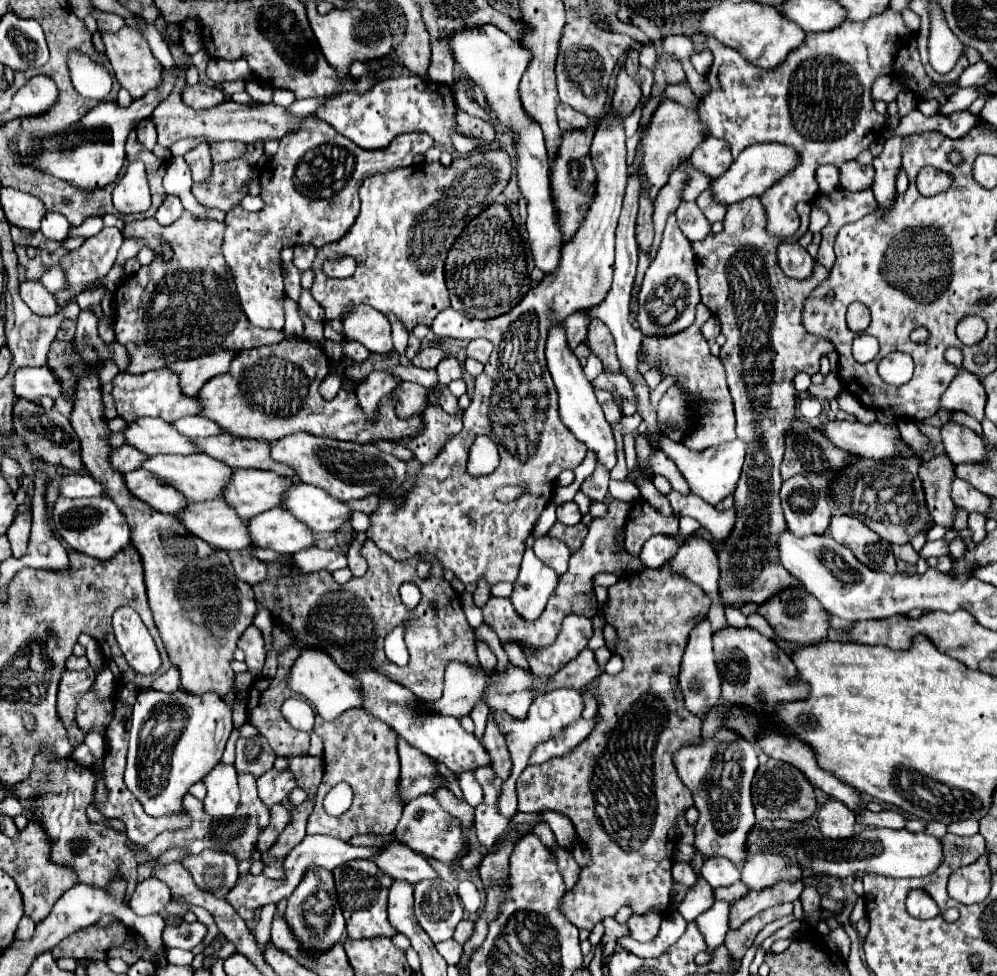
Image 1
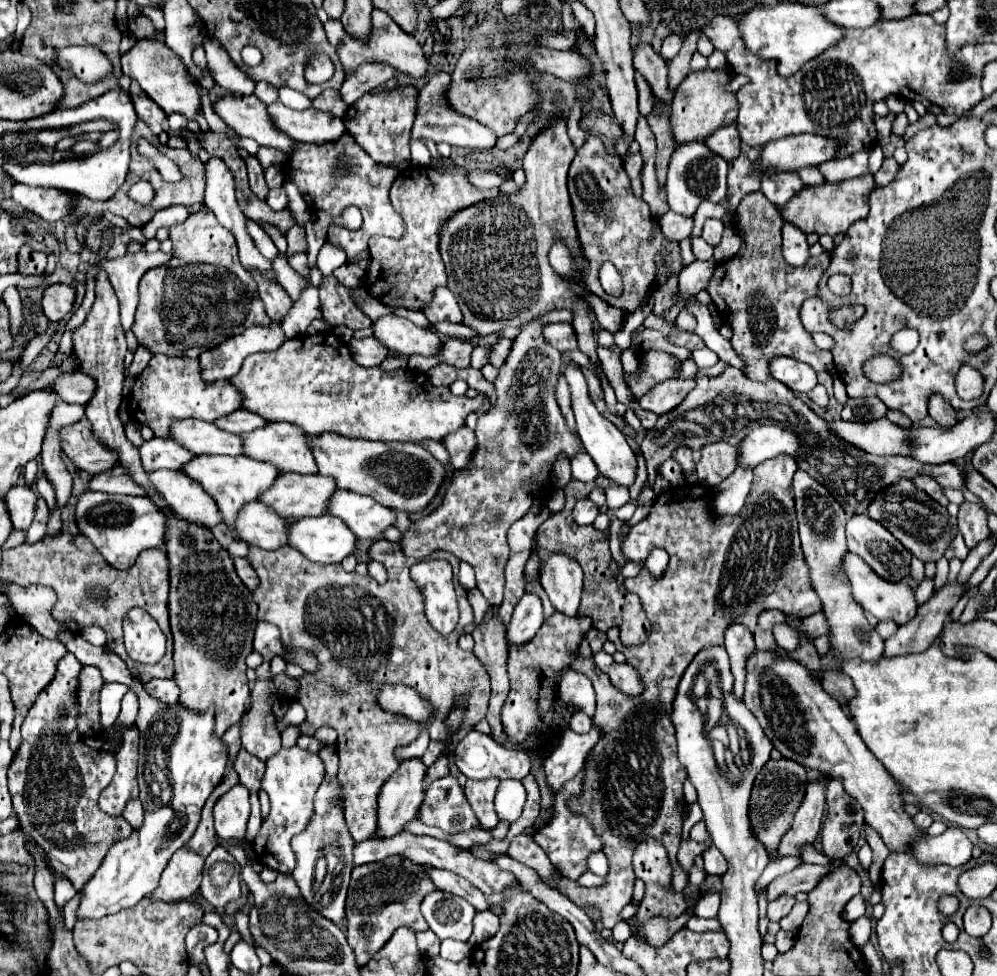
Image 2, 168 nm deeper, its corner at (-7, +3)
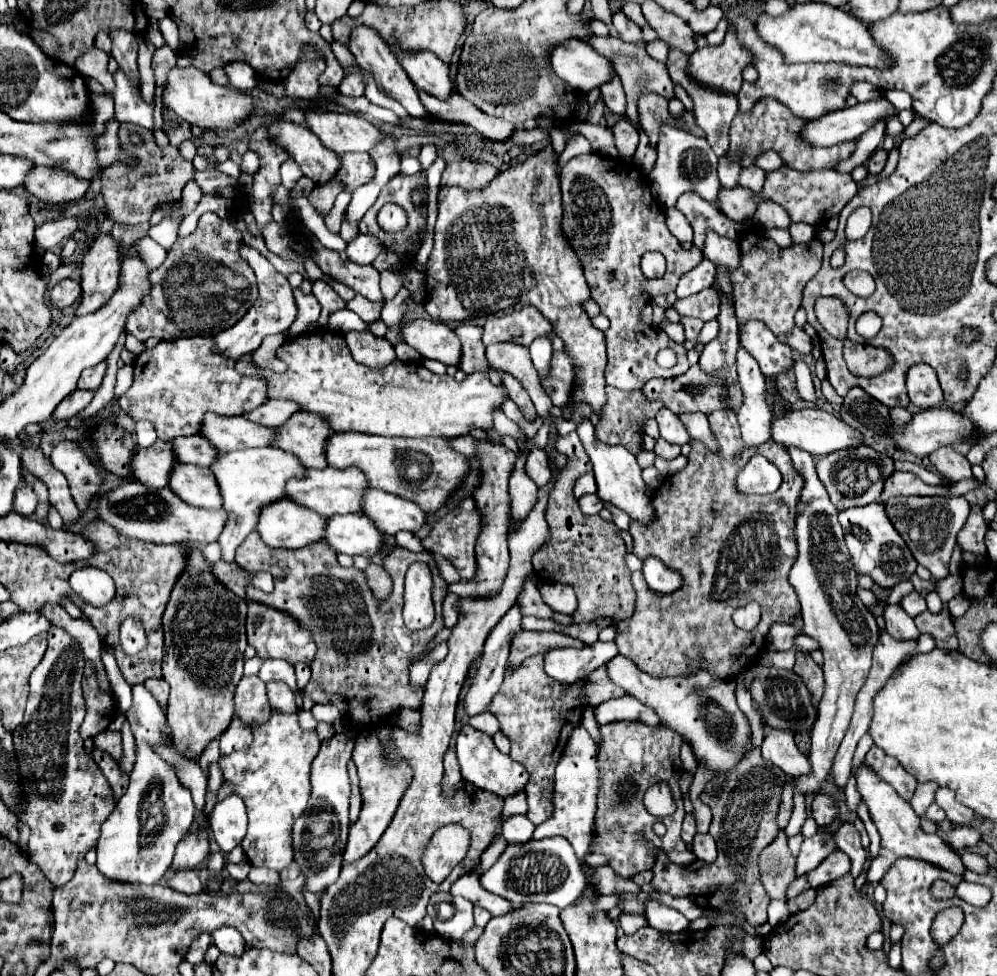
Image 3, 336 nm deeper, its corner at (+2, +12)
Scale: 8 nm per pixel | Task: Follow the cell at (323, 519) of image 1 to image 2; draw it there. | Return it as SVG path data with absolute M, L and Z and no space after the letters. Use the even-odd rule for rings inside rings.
M336 490L336 496L332 496L330 514L346 520L352 532L366 540L380 540L384 530L396 522L394 510L378 504L370 496L348 490Z

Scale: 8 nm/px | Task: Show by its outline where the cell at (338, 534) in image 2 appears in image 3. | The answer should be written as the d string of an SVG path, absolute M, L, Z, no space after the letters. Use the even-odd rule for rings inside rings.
M333 515L325 525L325 535L321 541L335 553L369 557L381 549L383 533L365 515Z

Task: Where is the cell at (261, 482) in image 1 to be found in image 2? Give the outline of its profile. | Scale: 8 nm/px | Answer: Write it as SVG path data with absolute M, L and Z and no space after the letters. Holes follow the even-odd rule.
M282 472L280 480L276 480L276 484L268 490L262 492L260 502L272 506L280 516L298 520L298 518L312 518L312 516L324 516L328 514L328 504L332 494L336 492L336 480L330 476L322 476L322 474L294 474L294 472Z

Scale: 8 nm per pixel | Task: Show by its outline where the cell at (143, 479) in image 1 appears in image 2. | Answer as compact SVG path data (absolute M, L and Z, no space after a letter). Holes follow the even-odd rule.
M156 470L150 472L150 482L156 492L166 498L166 504L176 512L178 518L184 518L206 528L214 528L222 522L216 502L202 488L200 482L184 476L180 470Z

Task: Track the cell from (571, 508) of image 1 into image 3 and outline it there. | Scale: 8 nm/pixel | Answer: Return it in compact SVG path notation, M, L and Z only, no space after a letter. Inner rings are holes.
M583 495L583 497L577 499L577 503L579 503L581 511L587 513L587 515L595 515L595 513L599 513L603 509L603 503L601 503L601 499L597 495Z

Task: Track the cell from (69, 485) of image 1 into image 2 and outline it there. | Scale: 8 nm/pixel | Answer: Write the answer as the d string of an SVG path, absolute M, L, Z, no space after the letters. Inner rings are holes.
M116 466L104 474L98 474L90 480L92 492L106 492L106 494L132 494L132 496L148 496L148 490L132 480L126 468Z

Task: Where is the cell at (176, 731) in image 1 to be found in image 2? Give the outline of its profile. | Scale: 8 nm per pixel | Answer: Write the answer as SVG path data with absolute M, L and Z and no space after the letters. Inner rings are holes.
M70 630L58 632L58 640L80 658L82 664L100 668L106 682L126 682L130 690L138 696L138 716L136 728L140 730L140 766L138 766L138 784L140 784L140 802L144 806L144 822L132 836L112 844L104 856L94 878L82 888L84 896L78 908L78 920L84 918L102 918L106 914L116 914L130 904L130 878L160 878L168 860L176 850L180 850L196 832L200 822L200 812L212 790L224 776L226 770L226 744L212 736L214 720L212 712L194 714L188 712L182 704L160 704L146 694L140 680L132 674L124 678L126 664L120 656L108 652L104 646L92 646L80 634Z

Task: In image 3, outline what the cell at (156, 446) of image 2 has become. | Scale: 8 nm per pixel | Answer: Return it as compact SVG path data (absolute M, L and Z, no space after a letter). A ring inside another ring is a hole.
M201 435L173 439L173 447L177 463L195 463L207 467L217 455L217 449L211 443L207 443L207 439L203 439Z

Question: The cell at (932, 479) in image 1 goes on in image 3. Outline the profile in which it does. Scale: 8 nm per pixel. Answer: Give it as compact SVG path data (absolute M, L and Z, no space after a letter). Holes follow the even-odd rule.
M895 471L885 481L885 489L883 489L883 495L879 497L879 501L887 501L889 497L895 497L895 495L939 495L939 493L945 493L945 491L939 487L931 487L931 485L923 483L913 473Z

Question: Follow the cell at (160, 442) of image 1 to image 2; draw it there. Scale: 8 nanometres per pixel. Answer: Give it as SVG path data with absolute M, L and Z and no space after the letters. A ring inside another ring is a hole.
M176 420L176 424L172 424L172 440L192 450L198 456L200 454L214 454L214 456L244 454L242 438L238 434L224 432L216 424L204 422L204 420Z

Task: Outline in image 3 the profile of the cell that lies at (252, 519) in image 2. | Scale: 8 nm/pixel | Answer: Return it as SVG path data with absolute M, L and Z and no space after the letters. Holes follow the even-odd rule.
M279 499L261 507L257 533L269 547L297 549L323 537L325 517L299 507L291 499Z

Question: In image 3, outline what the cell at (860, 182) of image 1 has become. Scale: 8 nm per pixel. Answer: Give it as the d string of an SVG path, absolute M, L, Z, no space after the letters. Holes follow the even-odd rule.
M761 99L751 113L737 113L735 119L731 121L731 131L729 131L729 151L727 155L737 155L741 151L739 157L739 165L751 167L755 163L755 159L773 149L781 155L781 159L785 161L787 167L797 169L797 171L809 171L809 169L833 169L837 163L845 161L851 157L851 153L855 151L855 141L847 141L847 143L839 143L835 147L807 147L799 141L799 129L803 127L803 119L797 119L795 115L791 115L791 111L787 107L781 107L779 101L775 99Z

